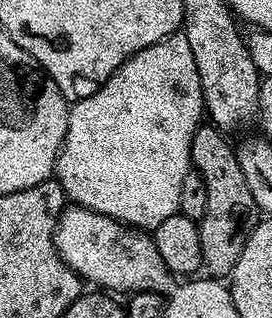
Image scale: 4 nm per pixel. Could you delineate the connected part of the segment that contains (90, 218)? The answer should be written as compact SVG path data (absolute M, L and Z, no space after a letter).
M66 206L57 222L57 232L53 234L59 257L67 266L80 275L86 284L94 283L94 288L109 293L132 293L134 291L174 290L175 277L163 265L159 249L155 249L152 234L129 227L126 223L115 221L103 213L95 213L86 207Z

